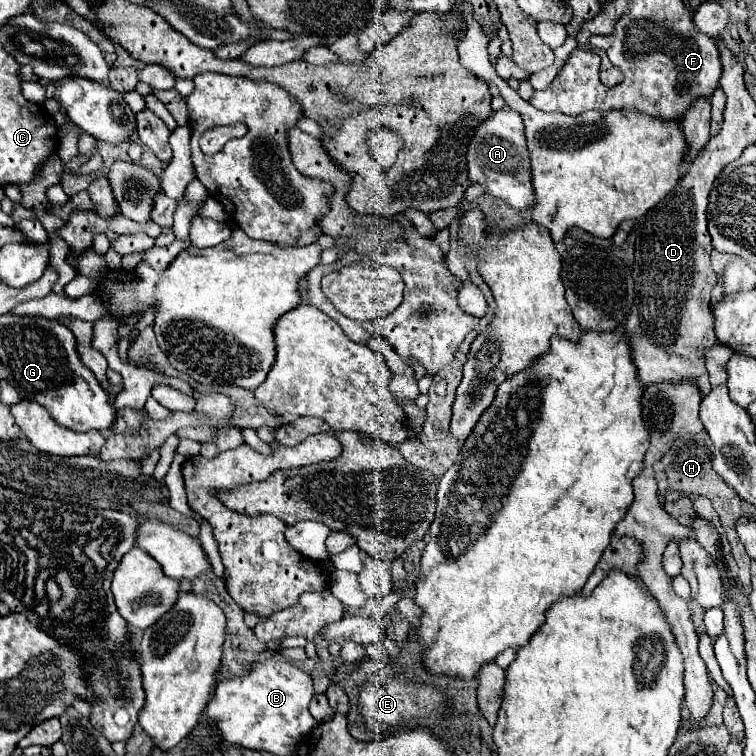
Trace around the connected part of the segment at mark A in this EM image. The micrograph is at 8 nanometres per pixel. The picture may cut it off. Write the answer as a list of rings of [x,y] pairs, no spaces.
[[[502,108],[478,126],[468,146],[468,176],[470,182],[480,182],[488,194],[502,198],[516,210],[528,210],[534,204],[536,196],[532,190],[524,124],[516,110]]]

